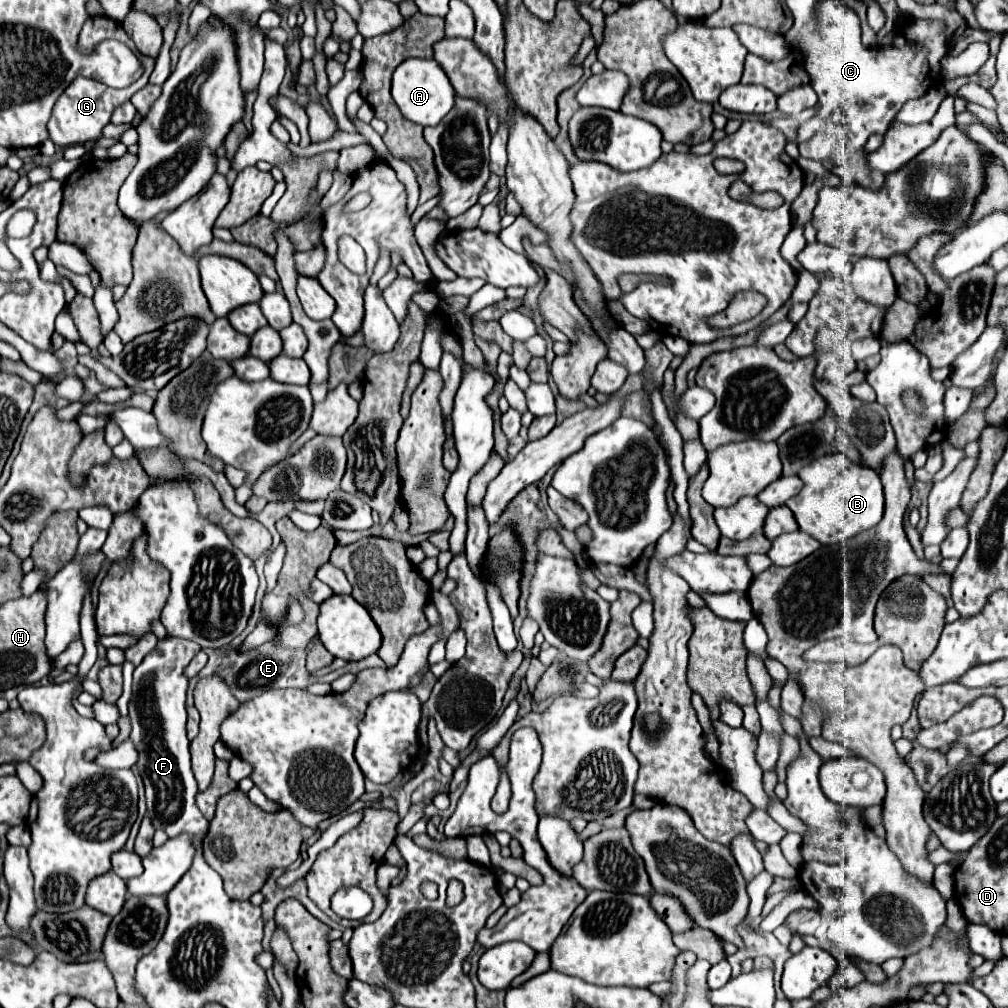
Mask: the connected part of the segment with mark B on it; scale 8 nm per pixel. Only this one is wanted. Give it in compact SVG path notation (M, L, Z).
M833 453L833 455L825 455L823 459L815 459L815 463L811 463L811 467L803 467L803 471L799 471L799 477L803 479L803 491L795 497L791 497L785 505L793 511L795 521L799 523L799 529L813 535L821 545L835 545L835 543L843 543L847 539L853 539L855 535L873 529L884 513L884 492L879 473L871 467L853 463L847 455L843 453Z

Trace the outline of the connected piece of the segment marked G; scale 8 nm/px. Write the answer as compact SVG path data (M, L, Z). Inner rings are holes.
M143 57L143 69L145 69L143 75L125 89L111 89L111 87L107 87L107 85L103 85L103 83L99 83L95 79L85 79L85 77L75 79L67 87L67 91L63 91L63 95L57 99L57 103L53 107L53 115L51 115L51 119L47 123L49 139L59 147L83 145L85 141L97 141L101 137L101 129L111 119L113 109L127 103L141 87L147 85L153 67L155 67L155 61L151 57Z

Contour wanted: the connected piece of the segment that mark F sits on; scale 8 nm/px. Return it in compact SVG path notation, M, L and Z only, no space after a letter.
M165 637L133 673L133 693L129 701L131 741L139 751L137 769L145 785L147 815L151 817L153 827L163 829L169 837L179 833L201 835L207 831L207 819L195 805L197 783L191 771L189 739L185 733L185 701L189 689L185 667L199 649L201 647L189 639Z

